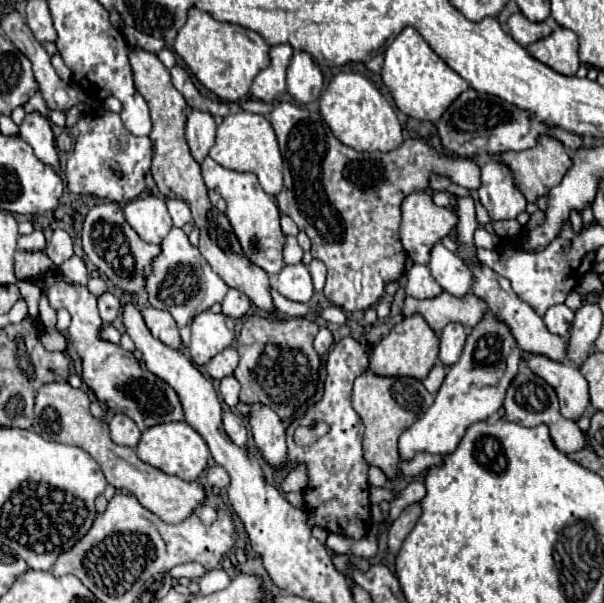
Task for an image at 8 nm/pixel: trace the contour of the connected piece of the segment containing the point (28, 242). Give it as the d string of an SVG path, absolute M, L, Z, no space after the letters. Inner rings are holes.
M34 231L30 235L22 235L18 239L20 251L46 251L46 239L42 231Z

